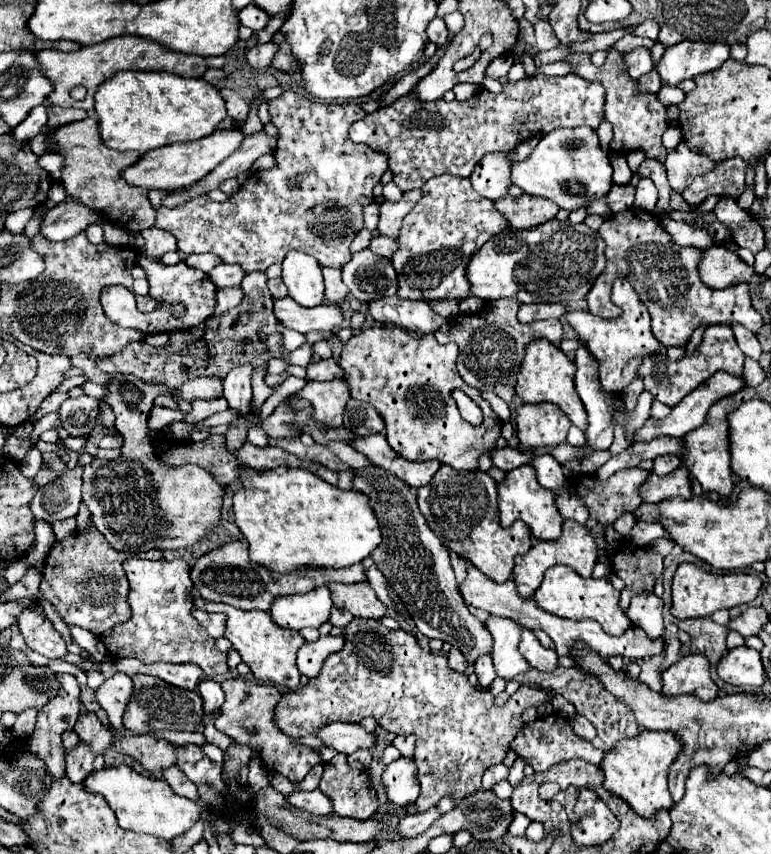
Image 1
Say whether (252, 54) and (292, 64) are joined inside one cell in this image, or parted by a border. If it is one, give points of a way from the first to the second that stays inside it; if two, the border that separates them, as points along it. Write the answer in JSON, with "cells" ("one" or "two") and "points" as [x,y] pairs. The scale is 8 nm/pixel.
{"cells":"two","points":[[272,66],[272,62],[274,61],[275,55],[279,52],[279,46],[273,40]]}

